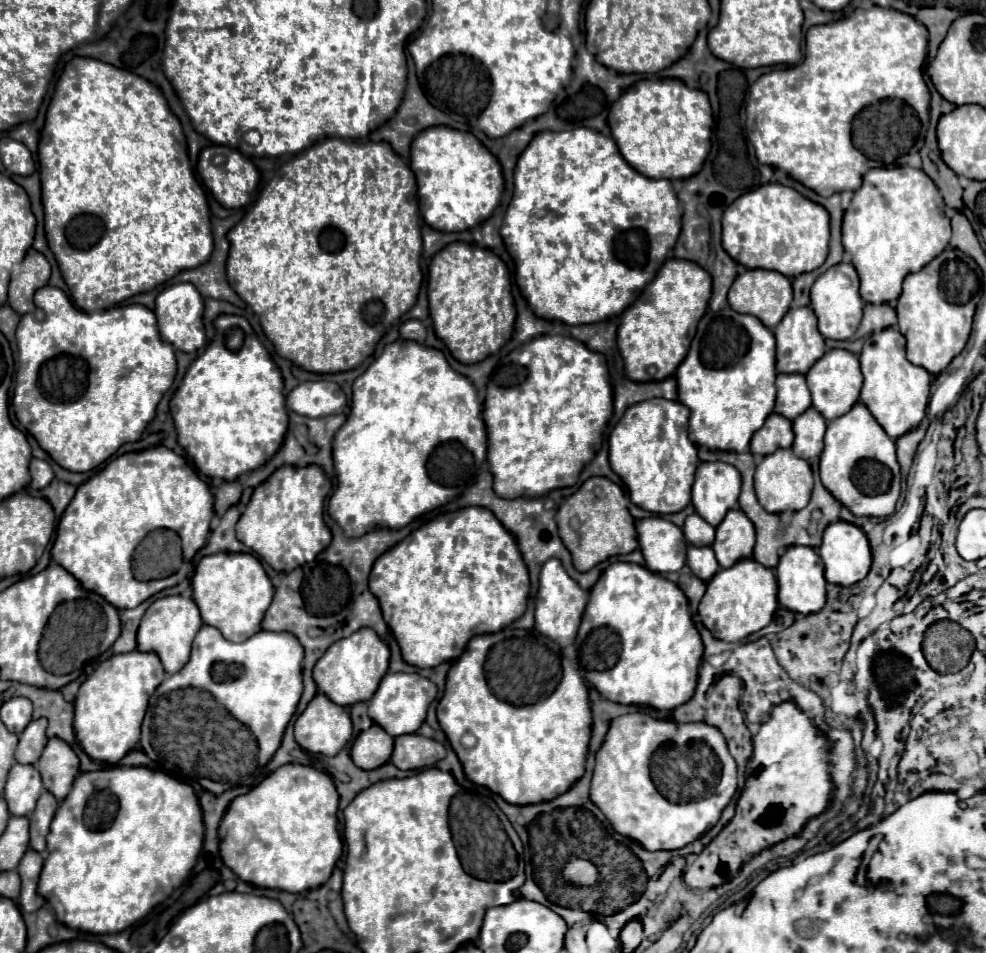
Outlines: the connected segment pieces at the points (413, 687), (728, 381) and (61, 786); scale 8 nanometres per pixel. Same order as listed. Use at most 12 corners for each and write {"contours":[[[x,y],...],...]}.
{"contours":[[[388,672],[368,716],[392,736],[426,720],[436,684]],[[708,310],[676,370],[690,438],[744,452],[774,410],[776,340]],[[48,740],[36,768],[46,790],[64,800],[78,774],[70,744]]]}

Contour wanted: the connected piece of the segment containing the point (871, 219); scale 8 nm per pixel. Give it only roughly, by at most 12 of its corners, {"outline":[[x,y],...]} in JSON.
{"outline":[[872,168],[842,244],[864,302],[894,304],[950,220],[921,169]]}

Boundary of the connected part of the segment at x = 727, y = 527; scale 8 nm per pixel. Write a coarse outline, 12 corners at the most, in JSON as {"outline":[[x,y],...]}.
{"outline":[[740,508],[728,510],[712,544],[720,566],[750,558],[756,534]]}

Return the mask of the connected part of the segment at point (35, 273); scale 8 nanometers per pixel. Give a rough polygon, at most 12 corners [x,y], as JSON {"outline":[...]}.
{"outline":[[30,250],[10,280],[10,306],[34,310],[32,296],[50,278],[44,254]]}

